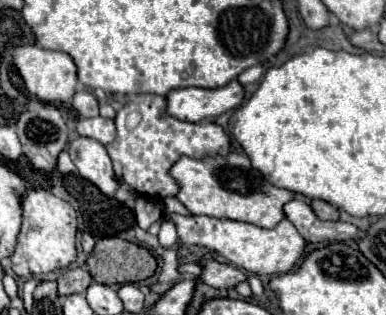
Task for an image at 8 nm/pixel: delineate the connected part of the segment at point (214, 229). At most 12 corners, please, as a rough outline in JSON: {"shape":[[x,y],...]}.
{"shape":[[165,213],[181,243],[207,247],[255,275],[289,273],[305,239],[287,219],[273,229]]}

